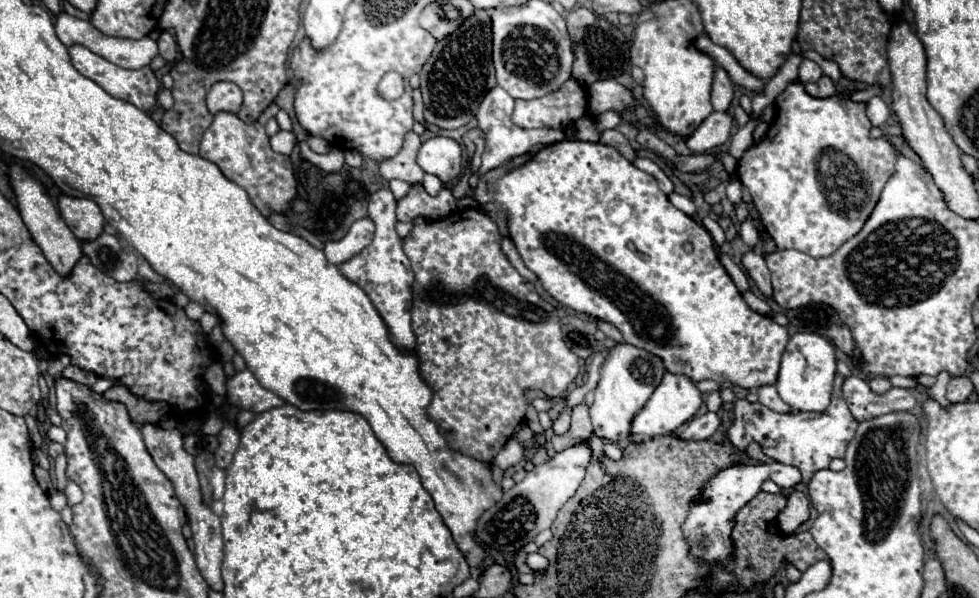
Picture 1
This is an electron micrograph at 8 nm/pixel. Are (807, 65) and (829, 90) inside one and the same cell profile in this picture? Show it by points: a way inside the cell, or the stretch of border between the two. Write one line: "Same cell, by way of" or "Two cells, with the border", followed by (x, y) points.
Two cells, with the border (805, 85), (807, 83), (817, 82), (823, 75)

